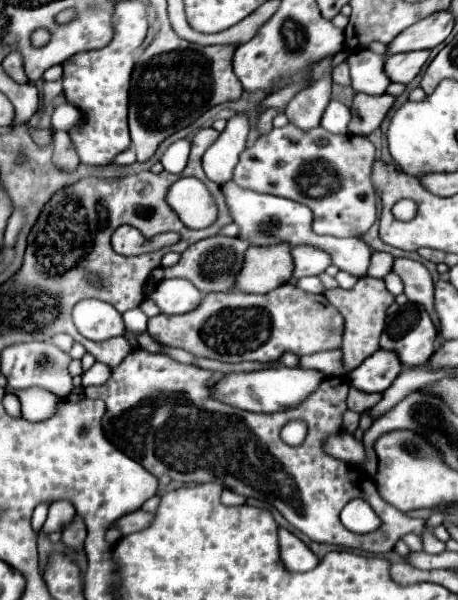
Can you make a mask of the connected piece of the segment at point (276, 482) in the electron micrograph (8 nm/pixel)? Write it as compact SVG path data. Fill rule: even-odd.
M133 349L111 369L107 383L85 387L85 395L103 399L107 405L103 415L105 437L155 477L169 475L181 483L221 483L237 495L255 497L273 505L309 539L335 543L339 547L359 549L359 543L367 541L369 553L387 553L403 535L423 533L427 521L411 519L387 505L361 467L327 457L321 451L323 437L339 431L341 415L347 409L345 399L349 385L345 379L327 377L327 381L321 381L297 407L267 415L247 413L207 397L209 381L211 373L205 369L177 363L167 355ZM289 419L303 419L309 427L307 439L299 447L289 447L279 437L279 429ZM355 497L363 497L371 509L381 515L383 527L377 529L377 533L357 535L341 525L339 513L347 501Z

